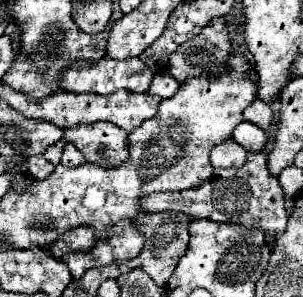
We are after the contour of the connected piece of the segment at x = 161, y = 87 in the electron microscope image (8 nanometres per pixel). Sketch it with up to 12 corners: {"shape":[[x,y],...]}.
{"shape":[[168,71],[156,73],[148,93],[172,97],[180,83]]}

